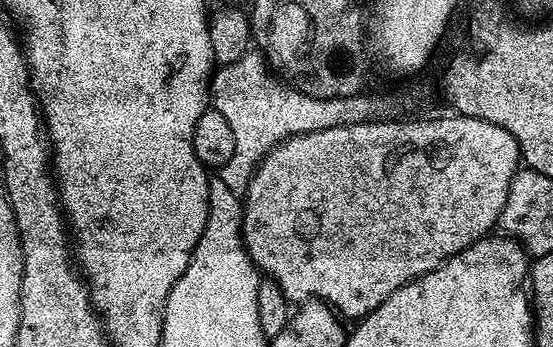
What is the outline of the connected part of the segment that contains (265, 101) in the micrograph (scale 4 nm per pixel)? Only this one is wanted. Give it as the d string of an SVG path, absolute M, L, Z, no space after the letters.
M249 49L240 60L222 64L212 74L210 104L232 126L234 139L233 157L218 168L217 177L241 195L246 192L264 155L293 136L351 124L409 123L428 116L429 99L419 87L387 95L367 94L323 99L305 94L280 81L261 51Z

